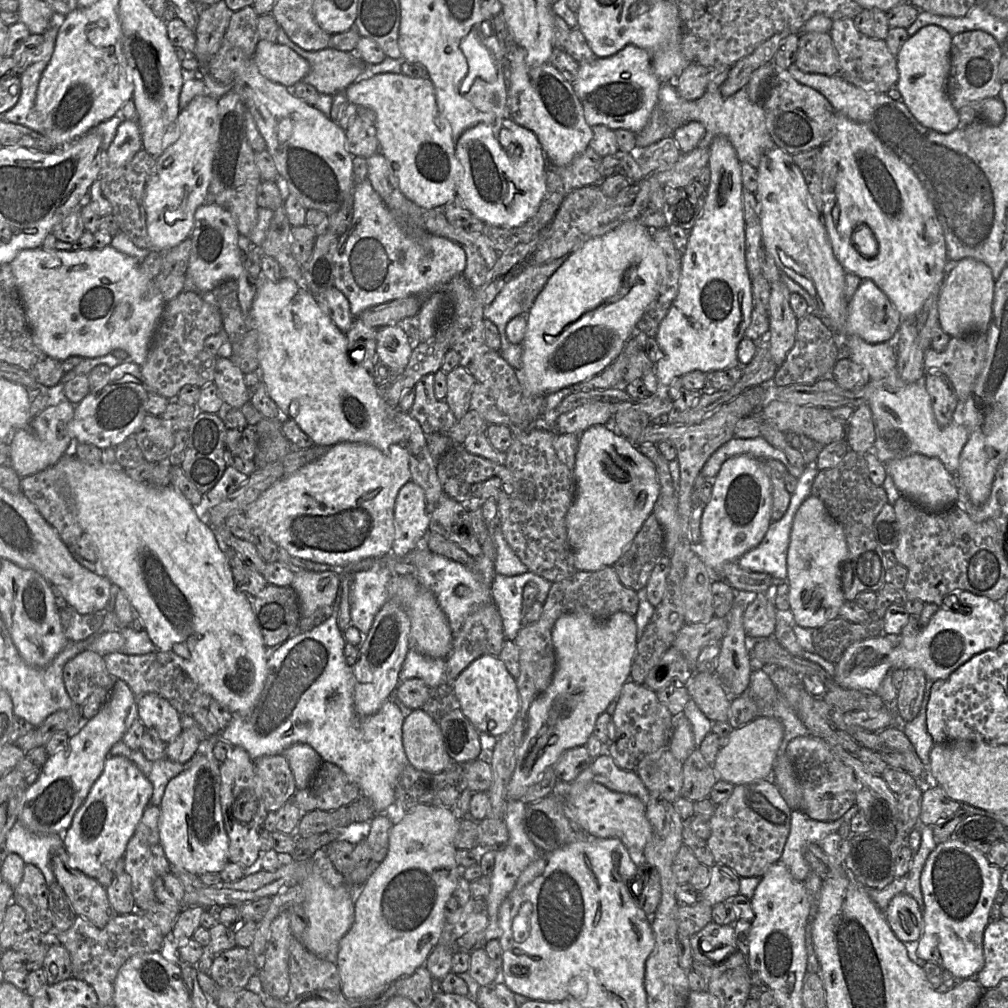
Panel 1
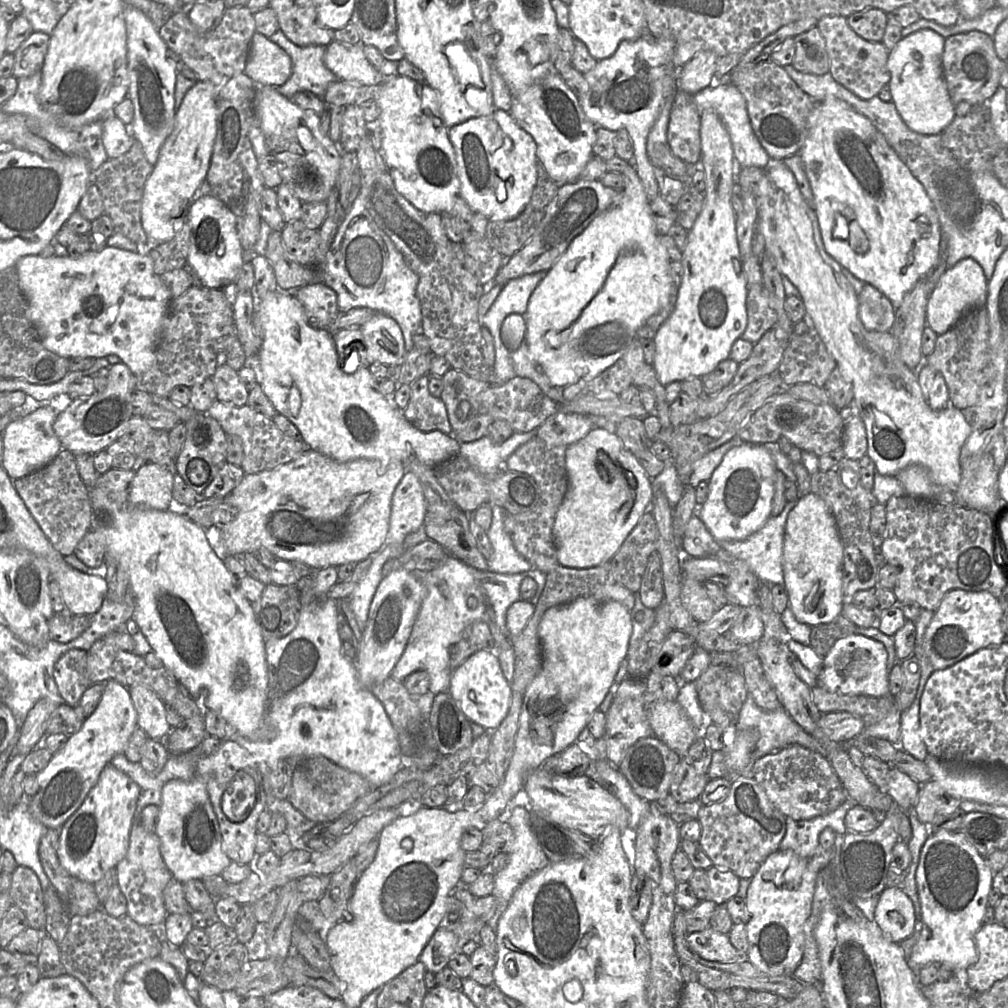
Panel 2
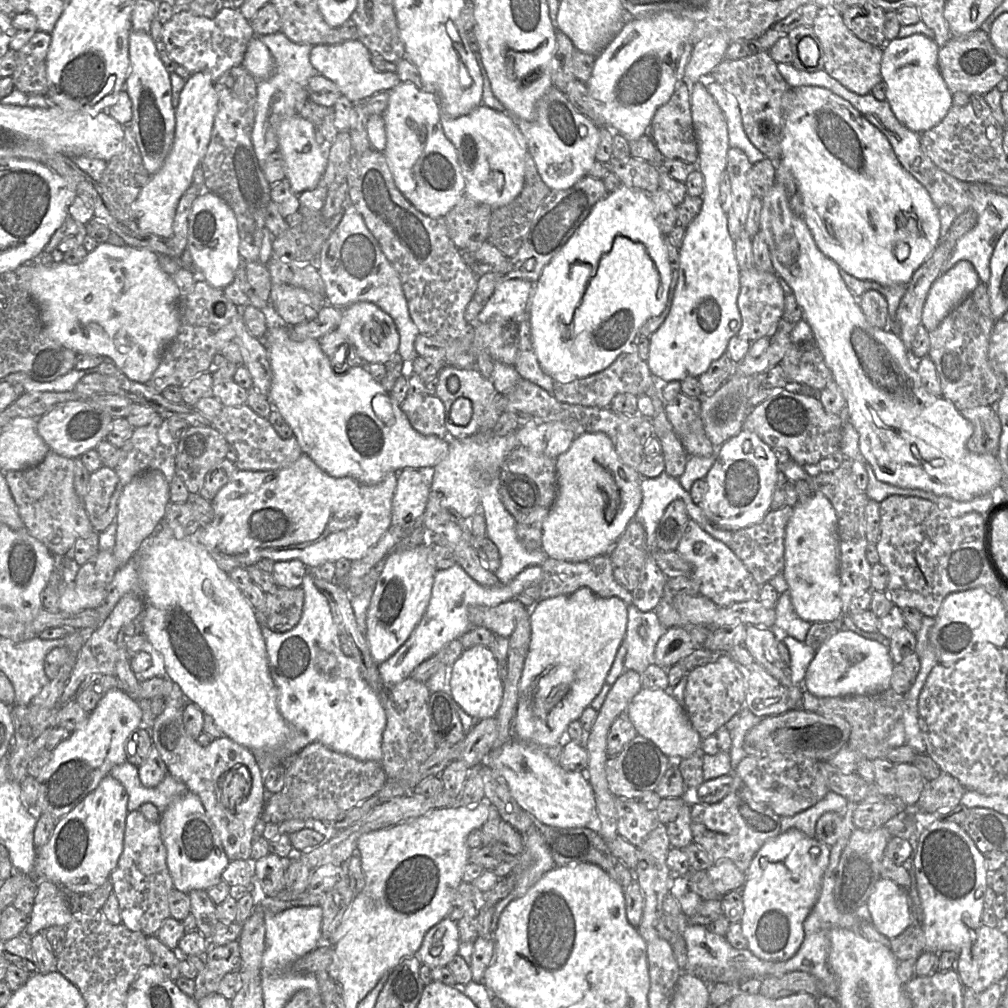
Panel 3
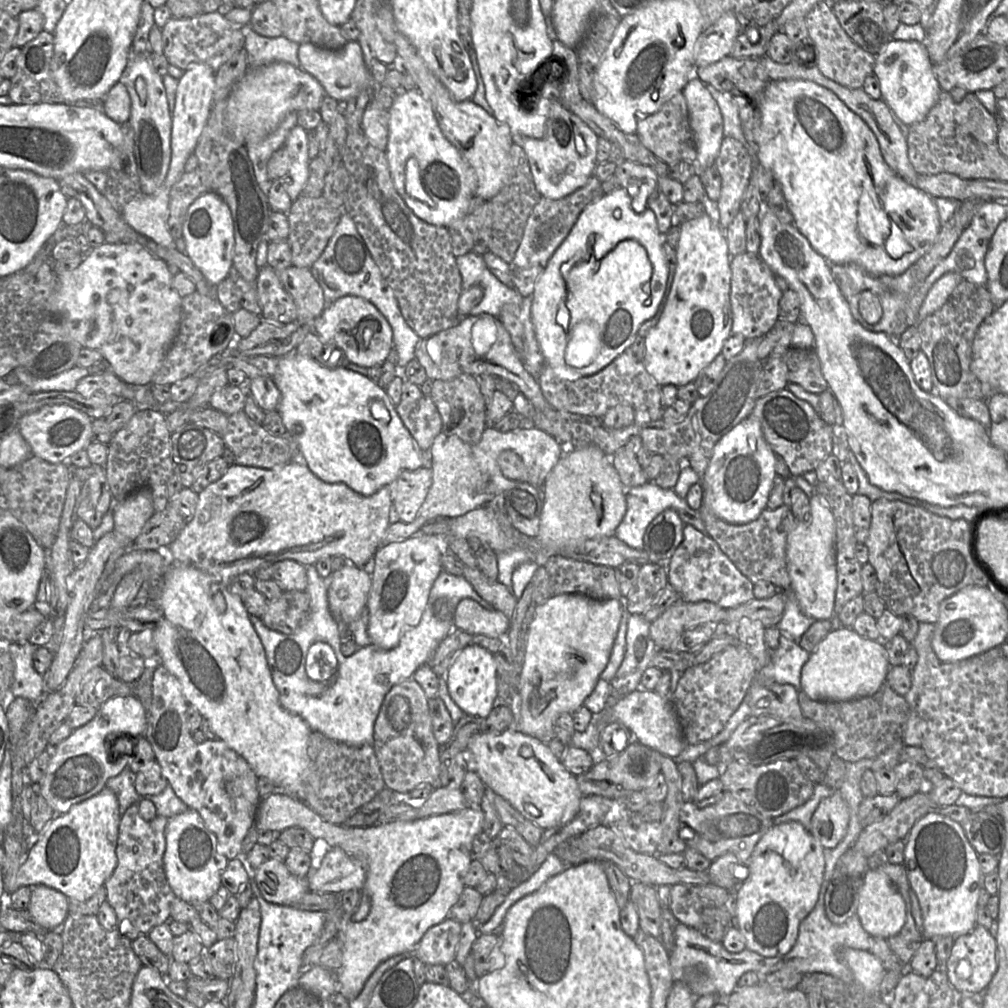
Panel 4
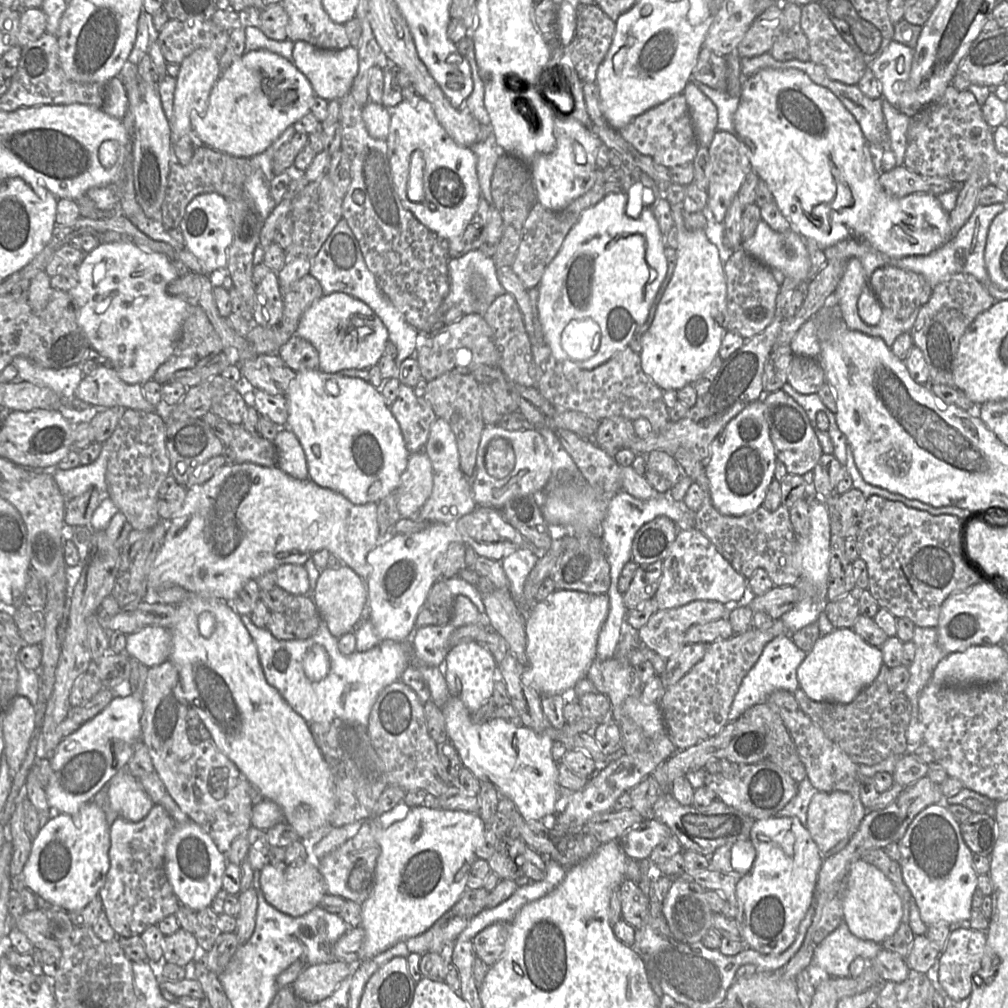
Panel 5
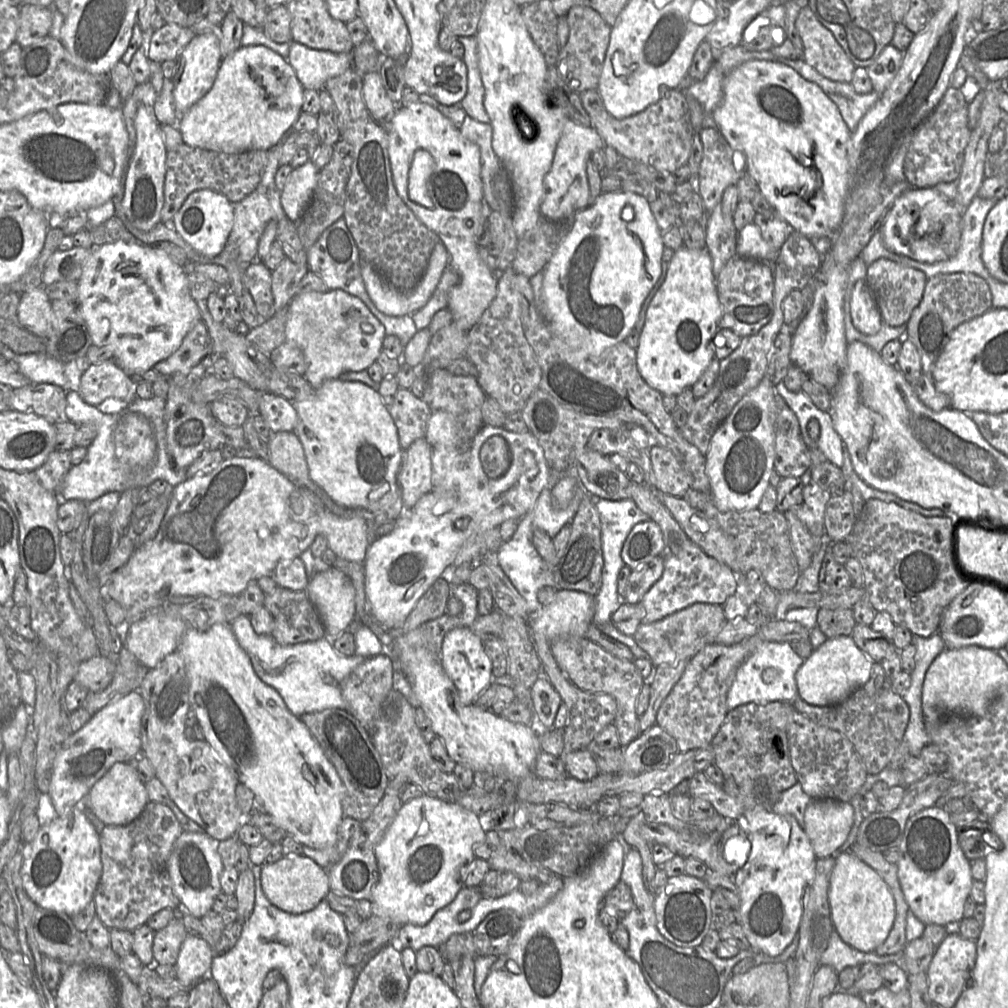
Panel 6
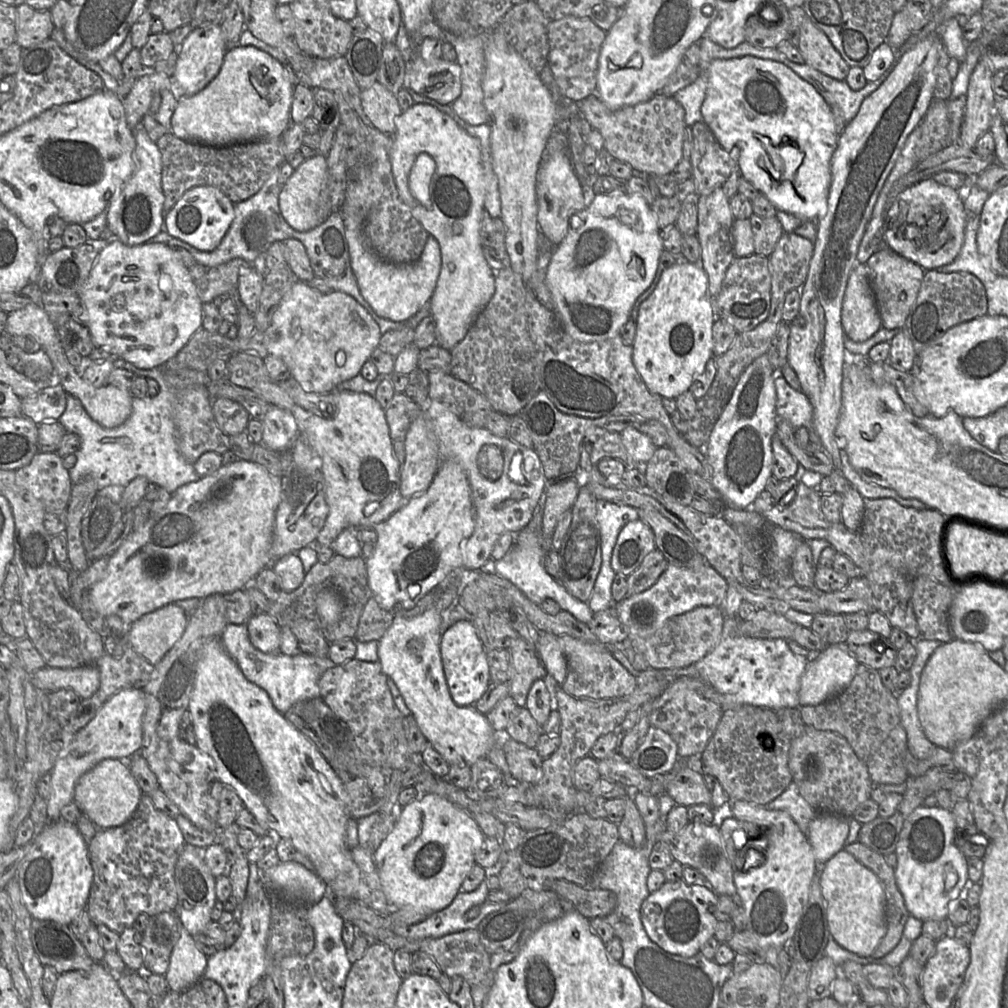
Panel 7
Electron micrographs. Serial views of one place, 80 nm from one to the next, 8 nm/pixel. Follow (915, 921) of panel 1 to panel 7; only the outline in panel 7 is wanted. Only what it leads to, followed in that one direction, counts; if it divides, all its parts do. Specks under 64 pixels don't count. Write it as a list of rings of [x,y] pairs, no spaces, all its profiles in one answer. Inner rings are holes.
[[[843,848],[822,866],[820,883],[831,936],[846,950],[871,956],[887,932],[886,898],[878,877]]]

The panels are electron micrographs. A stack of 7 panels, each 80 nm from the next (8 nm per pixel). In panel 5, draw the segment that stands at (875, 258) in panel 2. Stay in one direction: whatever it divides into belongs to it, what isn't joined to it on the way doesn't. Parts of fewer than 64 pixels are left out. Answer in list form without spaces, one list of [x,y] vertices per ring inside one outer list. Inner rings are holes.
[[[764,68],[744,78],[741,85],[739,106],[734,115],[734,135],[746,146],[751,168],[770,189],[773,200],[790,223],[790,229],[806,241],[814,241],[822,250],[848,238],[866,241],[878,251],[894,258],[929,255],[948,243],[954,236],[950,229],[949,213],[942,207],[937,196],[931,193],[913,193],[903,198],[889,195],[879,182],[880,170],[872,153],[872,146],[865,138],[855,117],[842,102],[827,88],[814,83],[805,73],[795,68]]]

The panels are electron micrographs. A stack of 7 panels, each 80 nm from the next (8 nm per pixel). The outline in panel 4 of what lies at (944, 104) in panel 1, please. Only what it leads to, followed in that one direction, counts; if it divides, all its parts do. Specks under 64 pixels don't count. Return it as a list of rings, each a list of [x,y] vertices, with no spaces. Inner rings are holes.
[[[891,40],[884,51],[876,56],[873,74],[880,82],[882,98],[888,104],[897,120],[910,126],[923,120],[937,103],[941,86],[923,43],[917,41]]]

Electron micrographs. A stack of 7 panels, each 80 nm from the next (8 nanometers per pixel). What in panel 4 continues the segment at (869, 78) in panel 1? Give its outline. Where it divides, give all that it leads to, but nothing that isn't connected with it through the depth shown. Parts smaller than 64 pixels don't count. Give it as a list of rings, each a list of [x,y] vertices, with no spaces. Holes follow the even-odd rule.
[[[829,1],[817,3],[805,16],[805,23],[816,53],[816,67],[821,73],[848,88],[862,88],[867,76],[873,74],[876,56],[862,49],[845,32]]]

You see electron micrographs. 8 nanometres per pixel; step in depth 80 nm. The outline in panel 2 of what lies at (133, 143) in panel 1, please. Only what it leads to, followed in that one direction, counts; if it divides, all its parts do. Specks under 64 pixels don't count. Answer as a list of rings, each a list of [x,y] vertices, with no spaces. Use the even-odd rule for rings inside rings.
[[[108,114],[101,121],[102,140],[108,158],[117,158],[128,152],[134,142],[129,127],[113,114]]]

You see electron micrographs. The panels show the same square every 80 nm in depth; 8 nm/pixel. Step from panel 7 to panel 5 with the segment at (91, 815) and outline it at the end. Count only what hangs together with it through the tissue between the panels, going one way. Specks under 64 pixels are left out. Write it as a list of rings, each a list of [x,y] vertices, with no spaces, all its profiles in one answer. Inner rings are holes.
[[[127,768],[110,779],[106,791],[110,808],[131,822],[144,819],[154,805],[139,780]]]

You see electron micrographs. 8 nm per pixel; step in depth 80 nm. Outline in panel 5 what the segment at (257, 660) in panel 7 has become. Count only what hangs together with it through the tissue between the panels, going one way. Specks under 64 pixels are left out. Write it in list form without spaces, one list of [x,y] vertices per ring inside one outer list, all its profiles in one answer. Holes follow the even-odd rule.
[[[241,615],[241,620],[257,646],[259,660],[267,682],[278,690],[283,699],[308,724],[313,722],[328,723],[335,719],[342,719],[367,727],[371,710],[379,694],[390,684],[400,681],[412,659],[412,648],[407,639],[403,641],[384,640],[370,650],[355,651],[351,655],[344,655],[339,650],[338,639],[330,633],[324,620],[320,622],[313,636],[302,640],[279,640],[267,628],[259,628],[253,624],[249,615]],[[314,645],[323,646],[330,658],[330,670],[319,681],[309,679],[304,670],[304,657]]]

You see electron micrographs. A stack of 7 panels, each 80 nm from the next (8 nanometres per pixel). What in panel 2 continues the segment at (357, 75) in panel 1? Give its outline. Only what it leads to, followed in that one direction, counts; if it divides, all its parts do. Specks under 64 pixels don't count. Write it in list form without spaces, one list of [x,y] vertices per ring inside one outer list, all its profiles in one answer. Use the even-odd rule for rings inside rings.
[[[281,29],[269,37],[269,39],[284,49],[292,60],[291,76],[284,84],[276,87],[277,90],[285,97],[292,99],[292,97],[299,91],[311,91],[317,96],[323,98],[328,86],[334,81],[339,80],[324,64],[323,59],[326,46],[298,46],[291,42]]]

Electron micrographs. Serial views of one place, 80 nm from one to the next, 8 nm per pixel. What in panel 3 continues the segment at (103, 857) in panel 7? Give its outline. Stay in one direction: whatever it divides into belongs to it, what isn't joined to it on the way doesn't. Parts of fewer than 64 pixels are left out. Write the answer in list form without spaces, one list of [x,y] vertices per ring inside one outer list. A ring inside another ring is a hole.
[[[140,810],[128,813],[123,851],[109,878],[119,902],[121,923],[133,932],[156,935],[165,919],[170,917],[168,898],[174,888],[159,822],[148,821]]]

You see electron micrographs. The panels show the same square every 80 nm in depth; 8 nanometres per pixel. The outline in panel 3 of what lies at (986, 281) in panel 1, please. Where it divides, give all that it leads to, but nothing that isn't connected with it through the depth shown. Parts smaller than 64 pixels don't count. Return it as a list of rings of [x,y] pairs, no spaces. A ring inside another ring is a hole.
[[[959,261],[952,269],[942,274],[931,286],[922,311],[921,325],[928,332],[935,330],[944,318],[980,284],[979,276],[971,262]]]

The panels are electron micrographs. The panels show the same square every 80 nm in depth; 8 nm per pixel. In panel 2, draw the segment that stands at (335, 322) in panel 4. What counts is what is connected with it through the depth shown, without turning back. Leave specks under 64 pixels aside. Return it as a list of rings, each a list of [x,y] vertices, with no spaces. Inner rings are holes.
[[[377,312],[359,327],[369,363],[403,363],[407,354],[402,330],[390,316]]]

